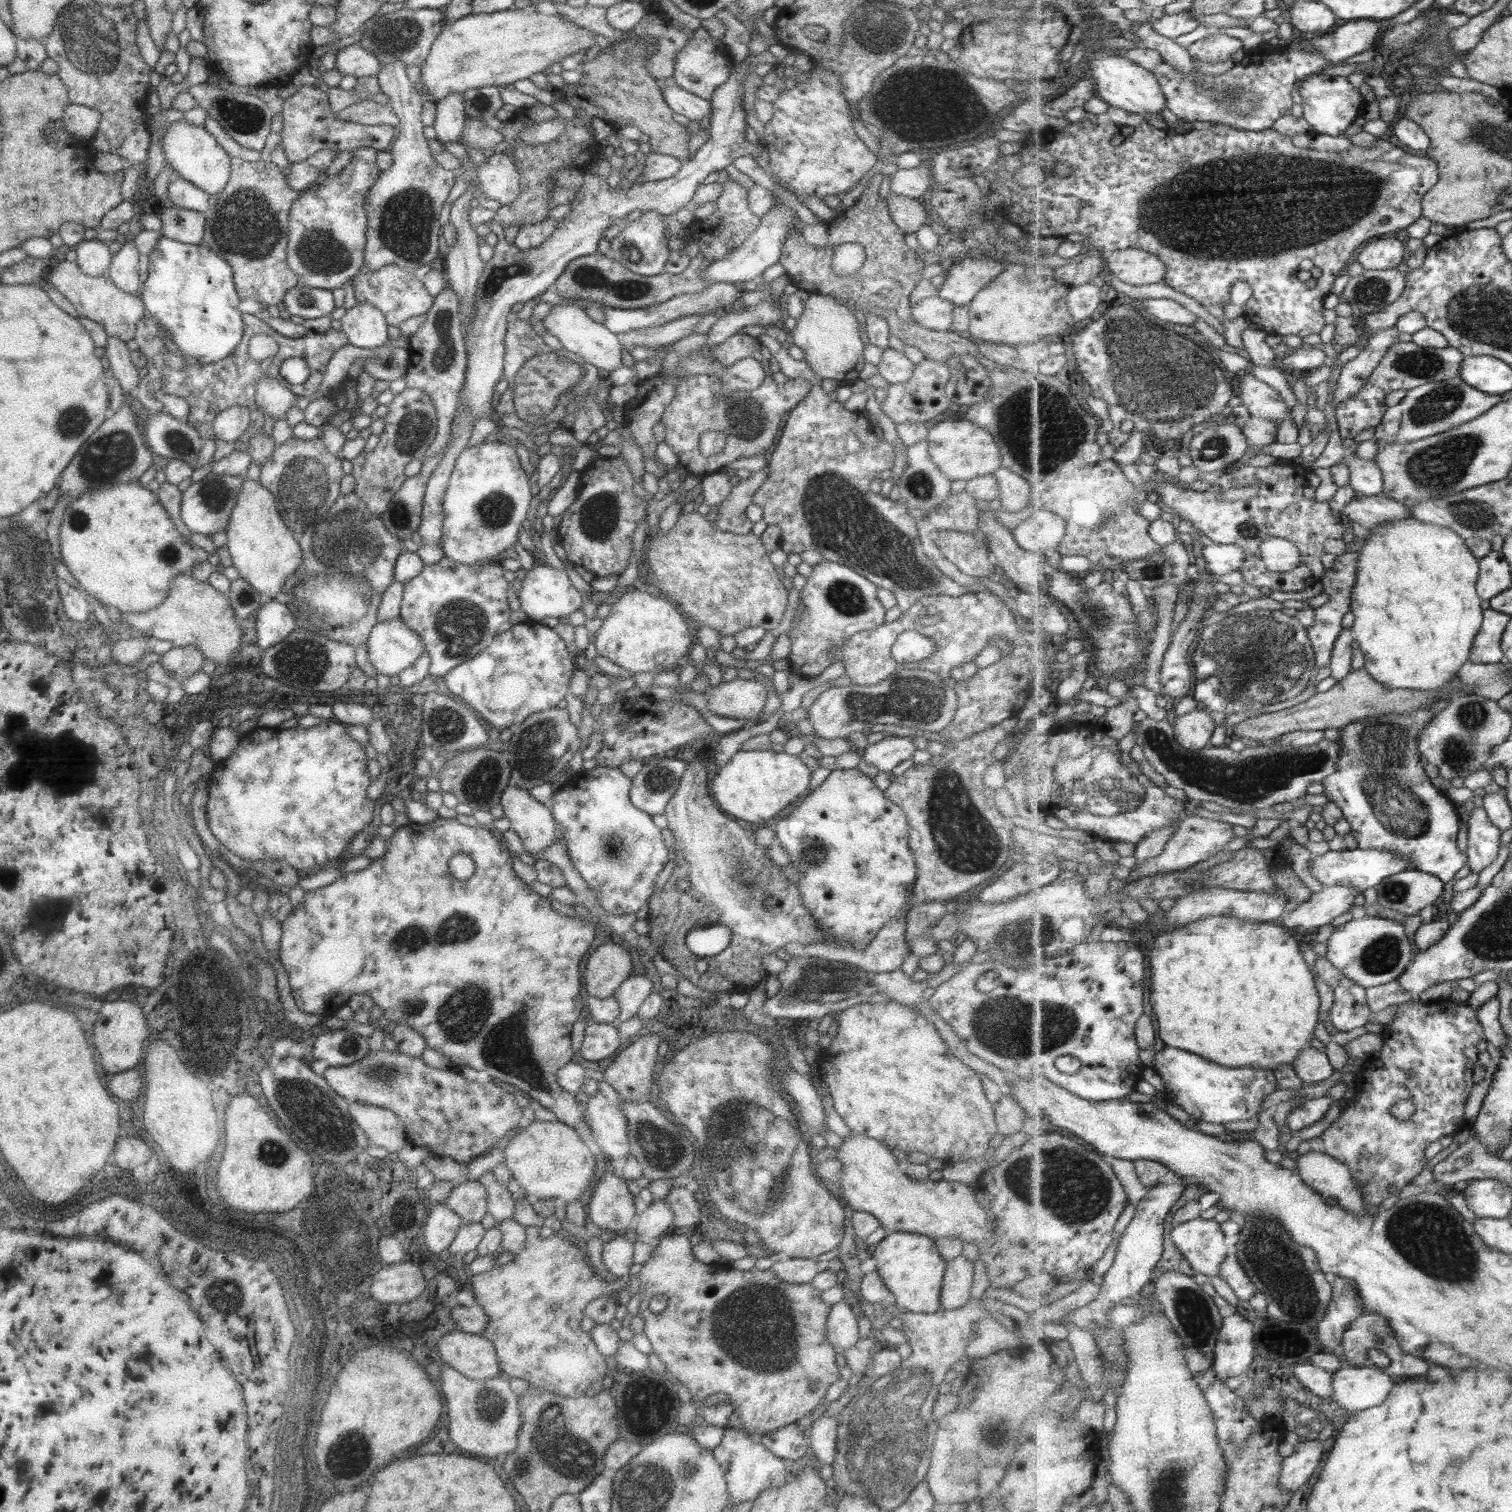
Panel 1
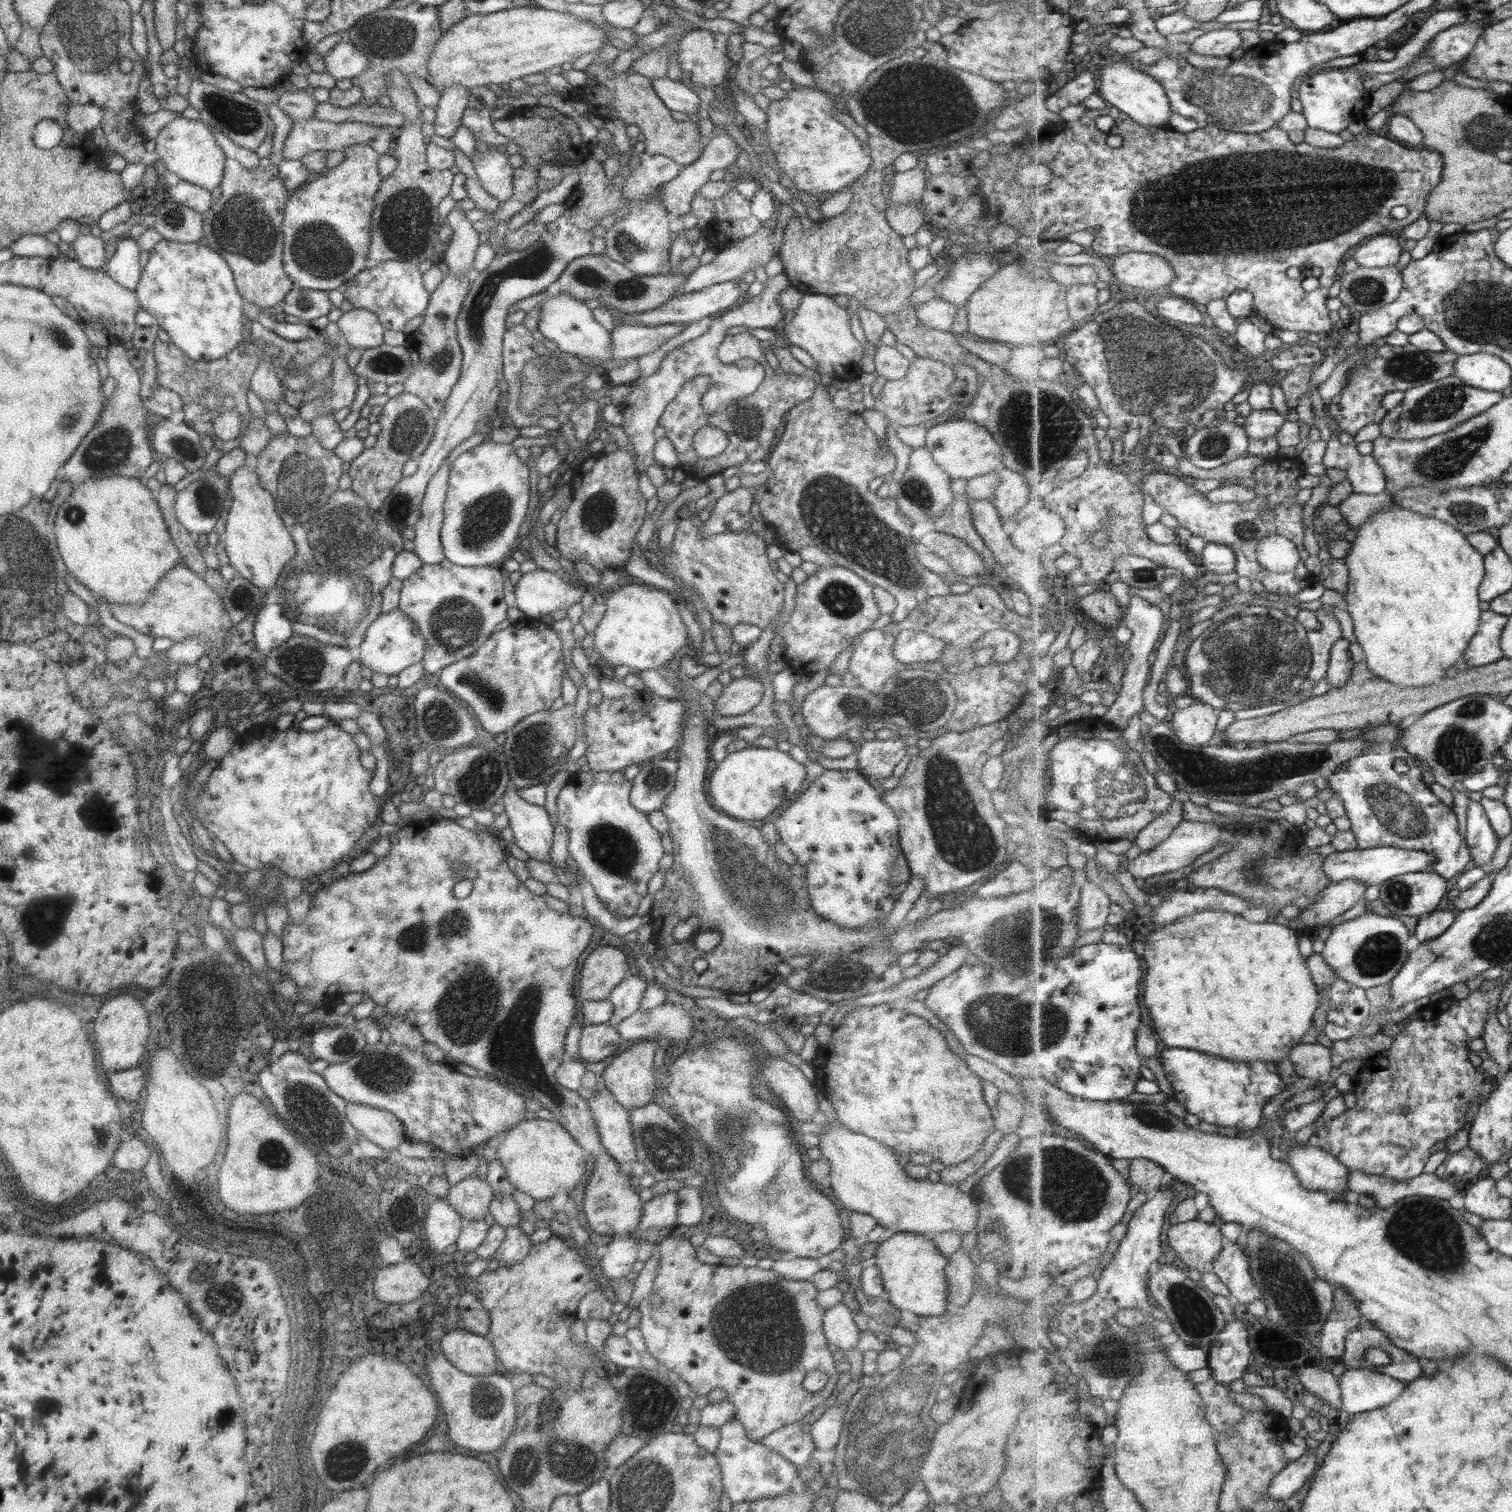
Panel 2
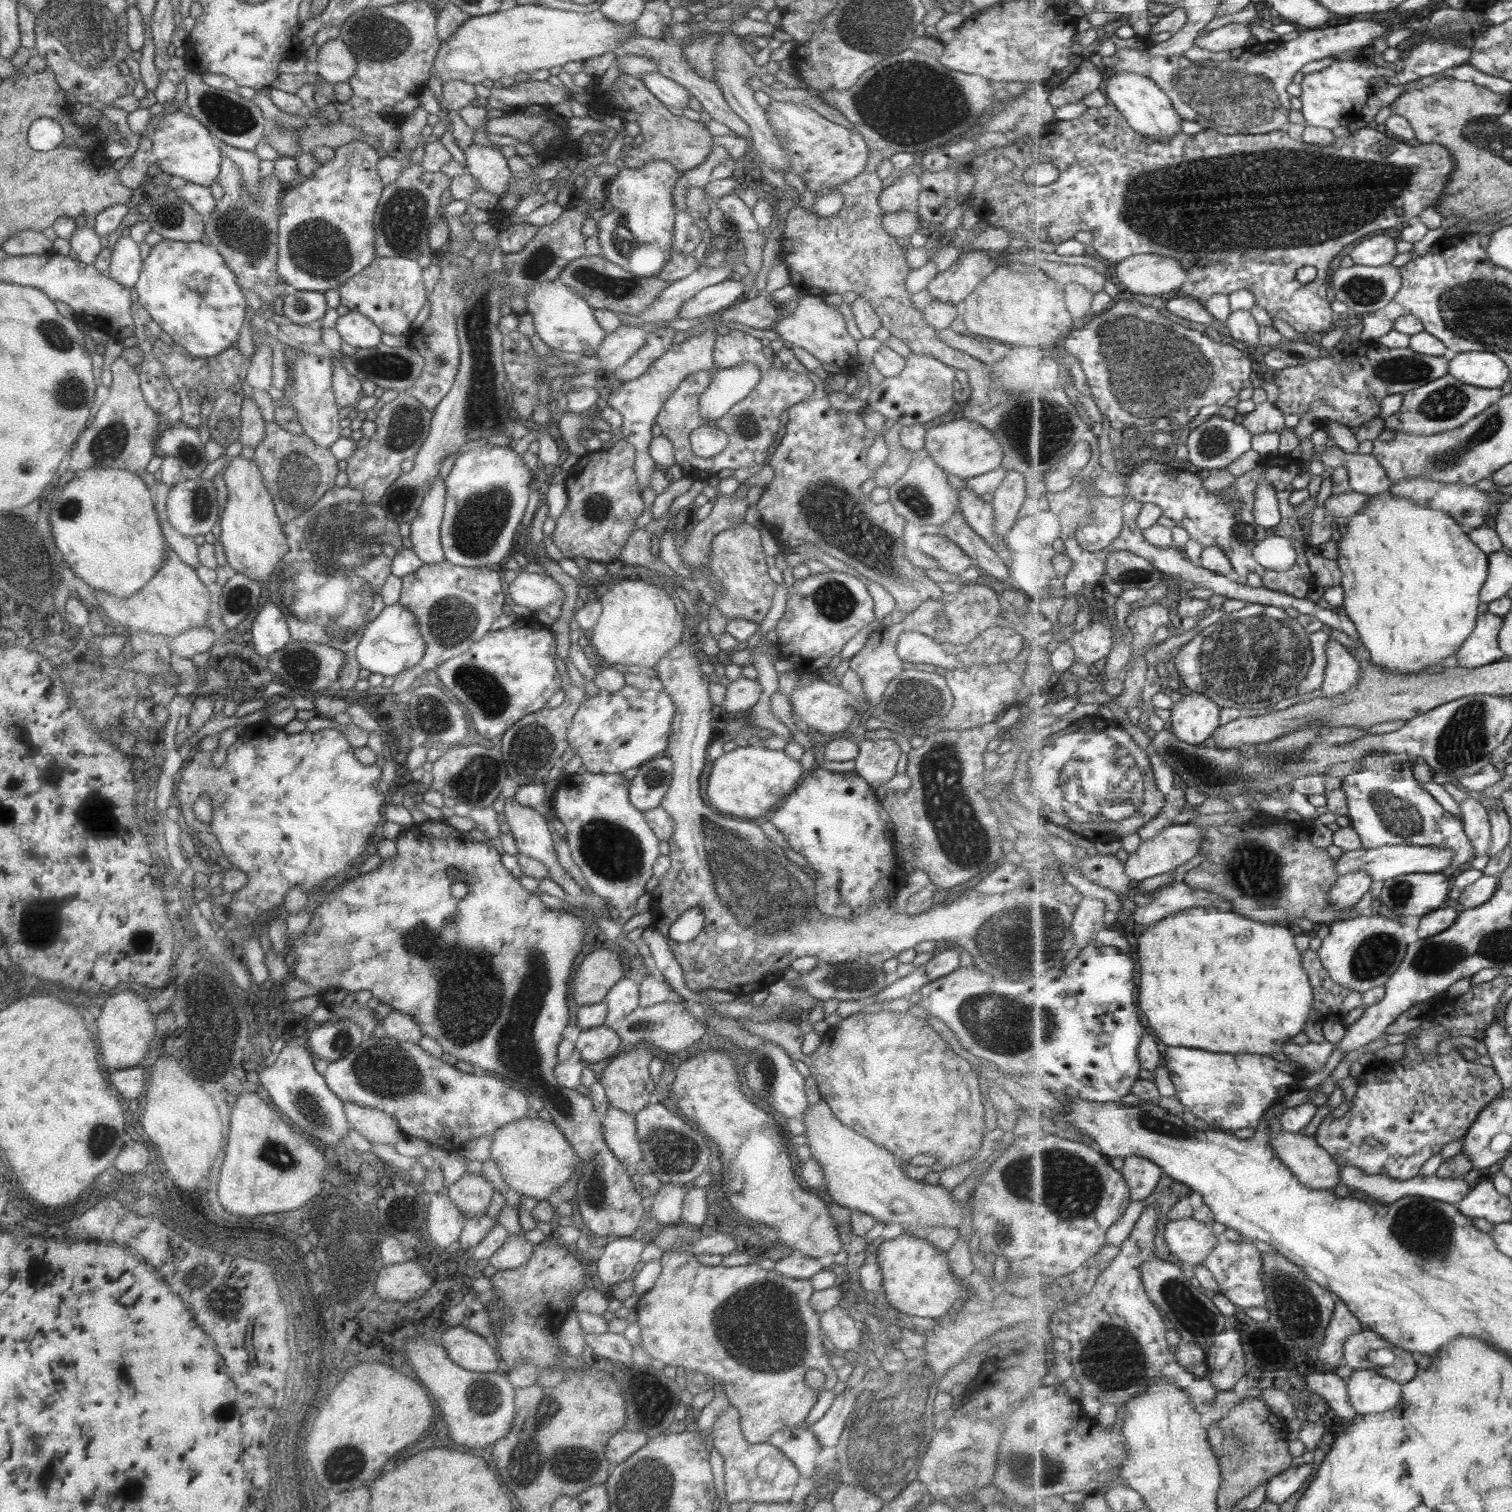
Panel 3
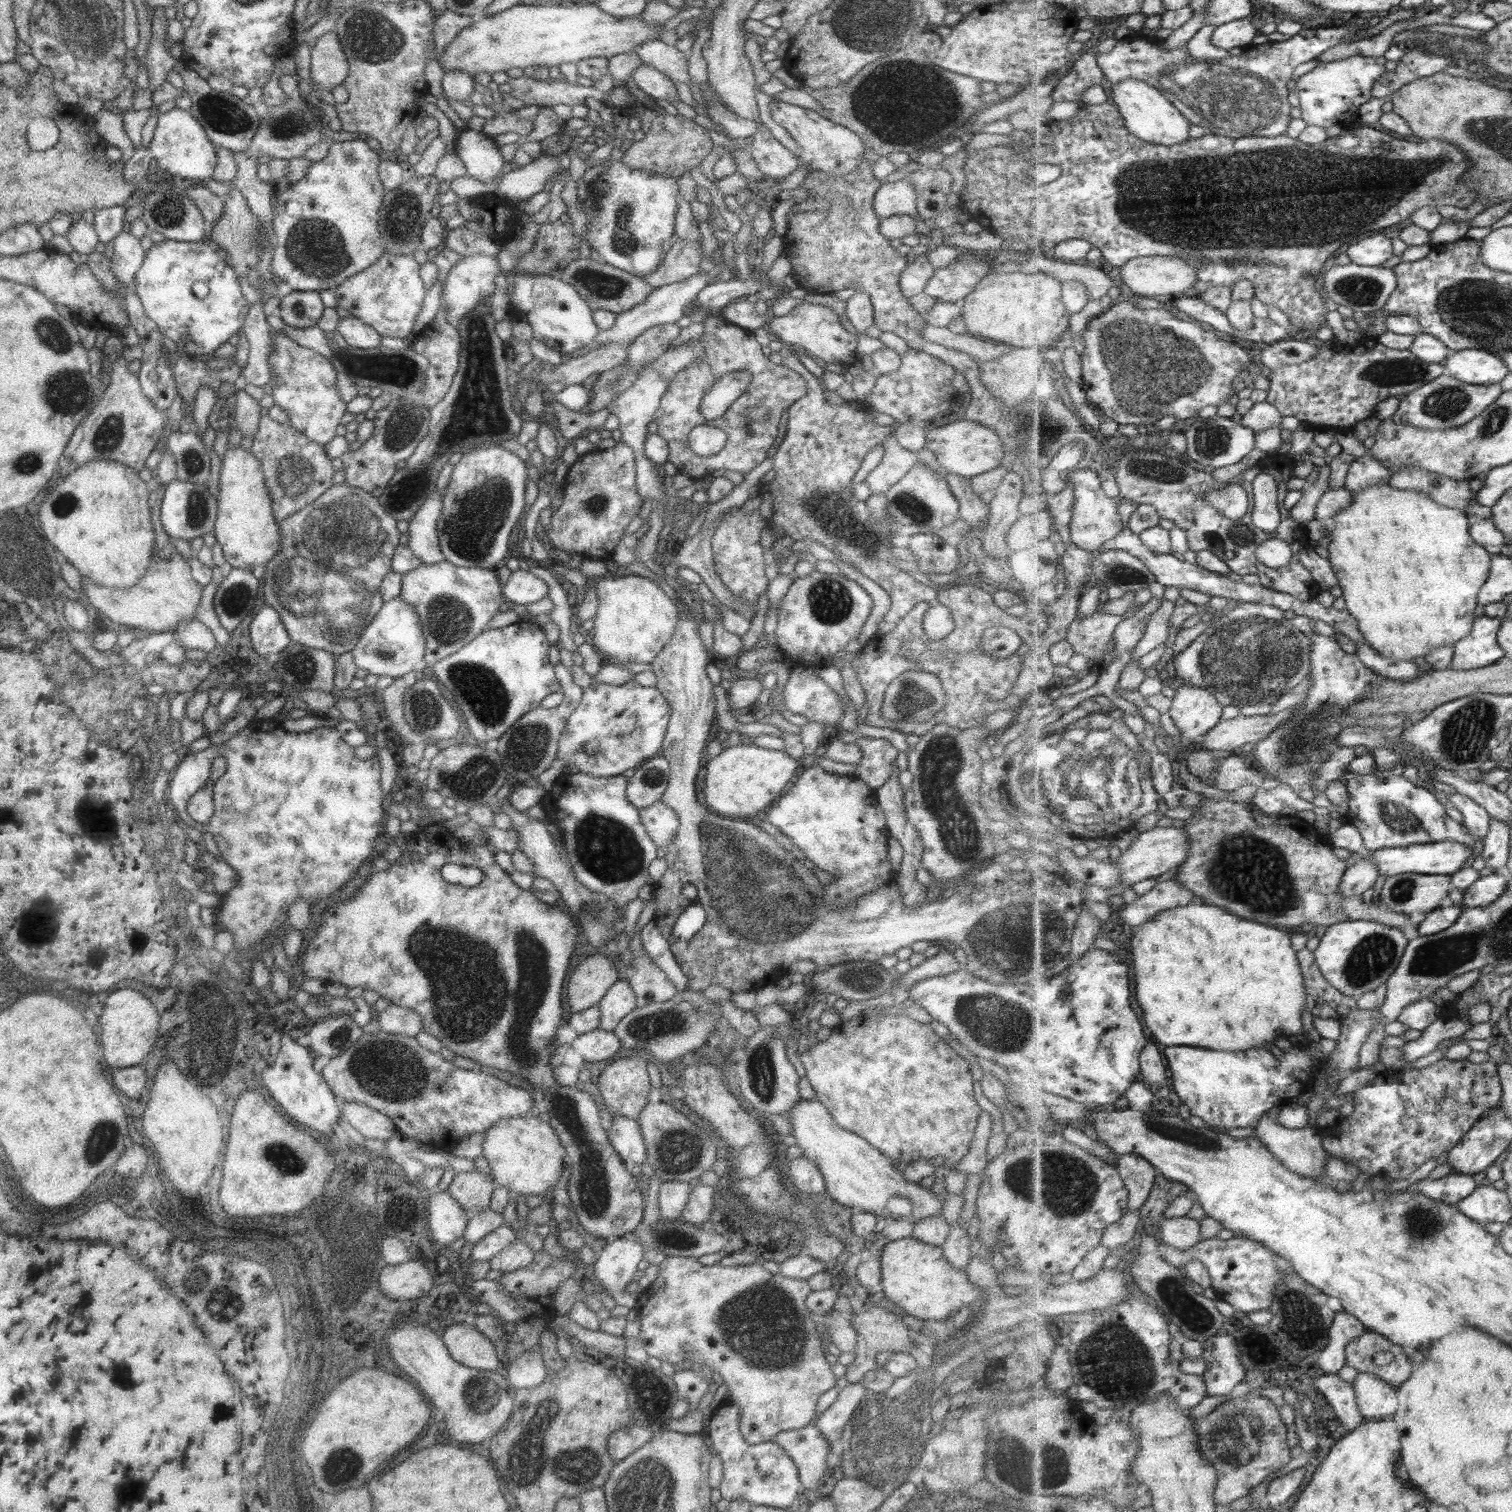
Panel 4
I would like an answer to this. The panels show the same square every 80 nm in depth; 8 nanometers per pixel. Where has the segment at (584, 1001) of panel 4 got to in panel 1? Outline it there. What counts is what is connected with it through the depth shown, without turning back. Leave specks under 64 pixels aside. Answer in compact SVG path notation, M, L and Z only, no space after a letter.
M606 941L589 956L583 974L585 997L608 998L631 976L631 958L621 946Z

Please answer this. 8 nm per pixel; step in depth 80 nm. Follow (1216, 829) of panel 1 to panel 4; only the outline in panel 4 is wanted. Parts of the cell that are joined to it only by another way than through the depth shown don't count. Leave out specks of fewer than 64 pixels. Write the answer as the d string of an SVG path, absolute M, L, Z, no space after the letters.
M1170 825L1169 827L1158 826L1143 828L1139 835L1133 839L1130 847L1121 852L1121 855L1111 862L1119 869L1122 886L1131 886L1149 878L1157 878L1173 868L1179 867L1188 860L1190 855L1190 836L1183 828Z

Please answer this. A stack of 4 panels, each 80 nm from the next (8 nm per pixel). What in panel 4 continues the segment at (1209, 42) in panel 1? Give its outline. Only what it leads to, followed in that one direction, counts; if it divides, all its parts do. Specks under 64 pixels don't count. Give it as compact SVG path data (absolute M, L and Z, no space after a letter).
M1249 18L1235 20L1217 27L1211 35L1215 48L1225 53L1231 48L1246 49L1252 46L1253 38L1260 33L1250 21Z

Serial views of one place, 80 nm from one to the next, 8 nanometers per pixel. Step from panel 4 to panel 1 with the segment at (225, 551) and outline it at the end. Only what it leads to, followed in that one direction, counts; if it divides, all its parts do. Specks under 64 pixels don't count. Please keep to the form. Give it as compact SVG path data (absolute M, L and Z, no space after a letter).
M245 476L240 479L241 489L235 495L233 509L225 528L225 546L238 576L259 595L267 600L275 600L275 596L278 597L279 592L286 589L286 583L291 584L290 579L302 564L302 552L295 535L281 521L273 496L257 481L250 481Z

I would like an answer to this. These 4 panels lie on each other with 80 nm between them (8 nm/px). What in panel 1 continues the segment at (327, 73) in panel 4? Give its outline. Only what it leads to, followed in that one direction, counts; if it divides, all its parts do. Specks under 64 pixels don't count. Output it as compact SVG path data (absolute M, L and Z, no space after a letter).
M351 45L335 52L335 65L343 76L355 76L357 79L375 76L380 70L379 61L359 45Z

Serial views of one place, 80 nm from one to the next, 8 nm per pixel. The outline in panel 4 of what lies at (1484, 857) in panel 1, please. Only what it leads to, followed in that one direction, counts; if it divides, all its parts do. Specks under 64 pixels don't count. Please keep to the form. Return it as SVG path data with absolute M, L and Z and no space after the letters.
M1457 791L1456 793L1448 795L1448 797L1449 800L1451 800L1451 804L1462 813L1462 822L1469 829L1470 834L1473 835L1478 842L1482 842L1489 834L1490 820L1493 816L1476 800Z

